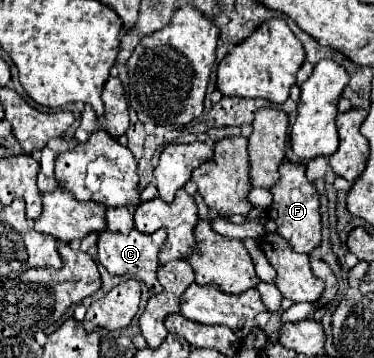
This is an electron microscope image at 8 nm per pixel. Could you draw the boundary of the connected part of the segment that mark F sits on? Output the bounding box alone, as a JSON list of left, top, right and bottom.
[267,161,321,253]

